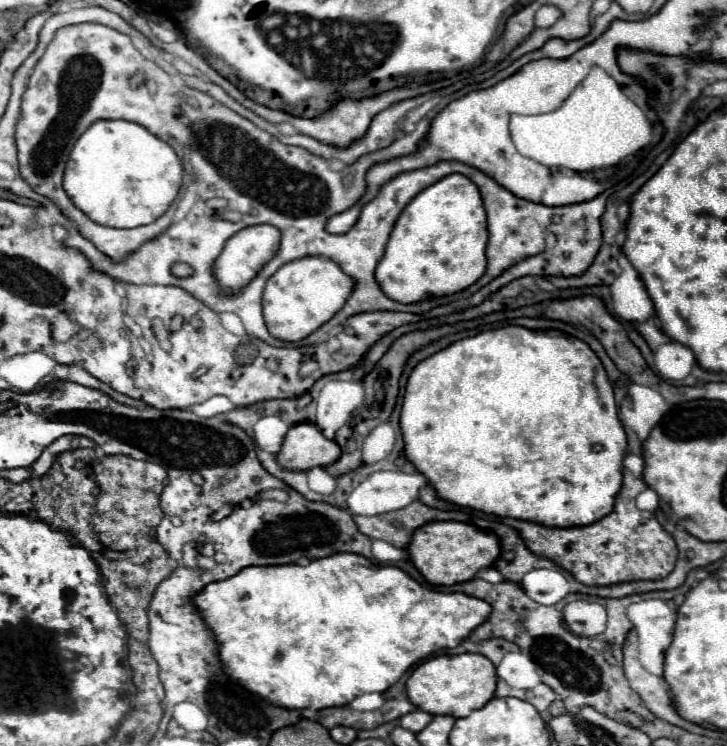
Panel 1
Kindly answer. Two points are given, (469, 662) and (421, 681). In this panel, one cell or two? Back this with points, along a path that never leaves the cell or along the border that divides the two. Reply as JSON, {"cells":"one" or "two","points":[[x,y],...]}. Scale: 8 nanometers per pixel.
{"cells":"one","points":[[449,674],[425,679]]}

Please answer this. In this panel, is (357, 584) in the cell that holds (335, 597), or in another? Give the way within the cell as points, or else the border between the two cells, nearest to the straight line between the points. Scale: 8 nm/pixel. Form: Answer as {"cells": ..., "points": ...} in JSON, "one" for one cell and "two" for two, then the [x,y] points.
{"cells":"one","points":[[346,592]]}

